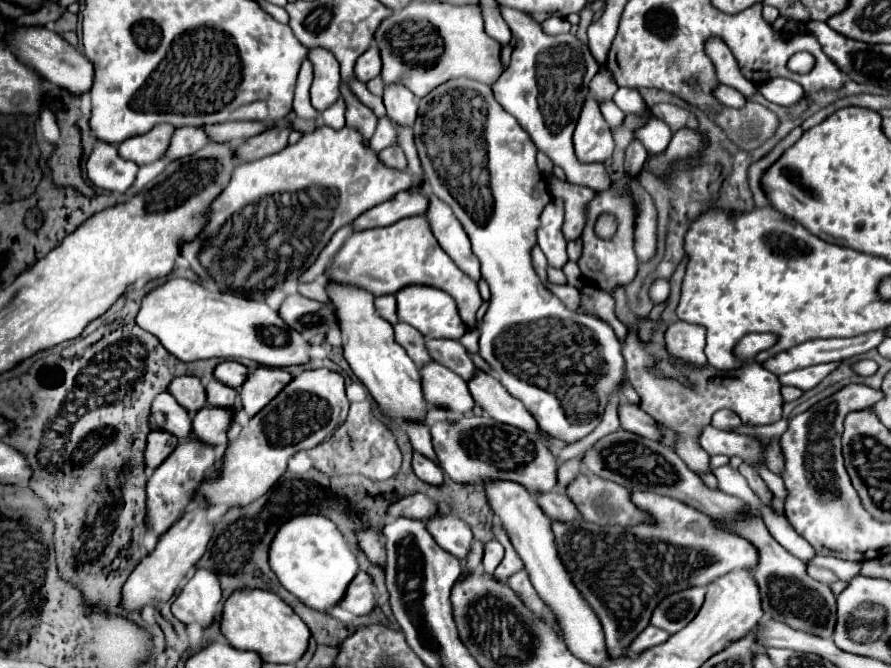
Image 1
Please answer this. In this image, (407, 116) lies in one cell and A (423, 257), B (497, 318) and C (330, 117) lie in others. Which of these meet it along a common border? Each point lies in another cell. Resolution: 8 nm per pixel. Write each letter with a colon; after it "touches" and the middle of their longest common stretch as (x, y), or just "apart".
A: apart
B: touches (416, 113)
C: apart

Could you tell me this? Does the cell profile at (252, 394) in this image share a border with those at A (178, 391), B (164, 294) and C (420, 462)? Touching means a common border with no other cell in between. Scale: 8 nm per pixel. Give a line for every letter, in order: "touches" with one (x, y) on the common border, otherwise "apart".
A: apart
B: touches (273, 367)
C: apart

